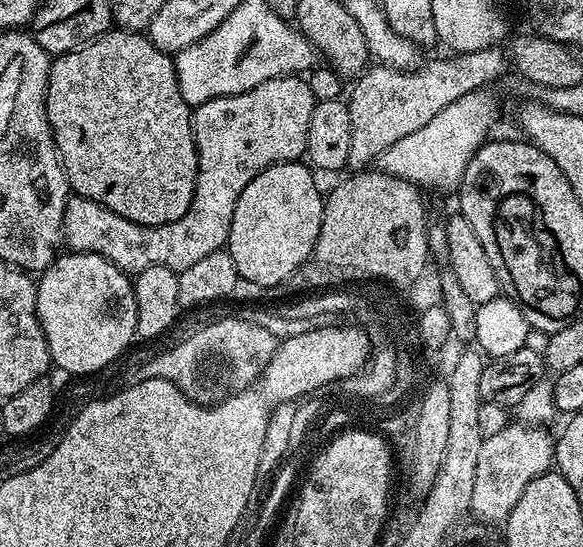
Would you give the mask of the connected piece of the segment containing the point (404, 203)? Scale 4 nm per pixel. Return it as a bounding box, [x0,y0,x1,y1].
[313,169,430,287]

